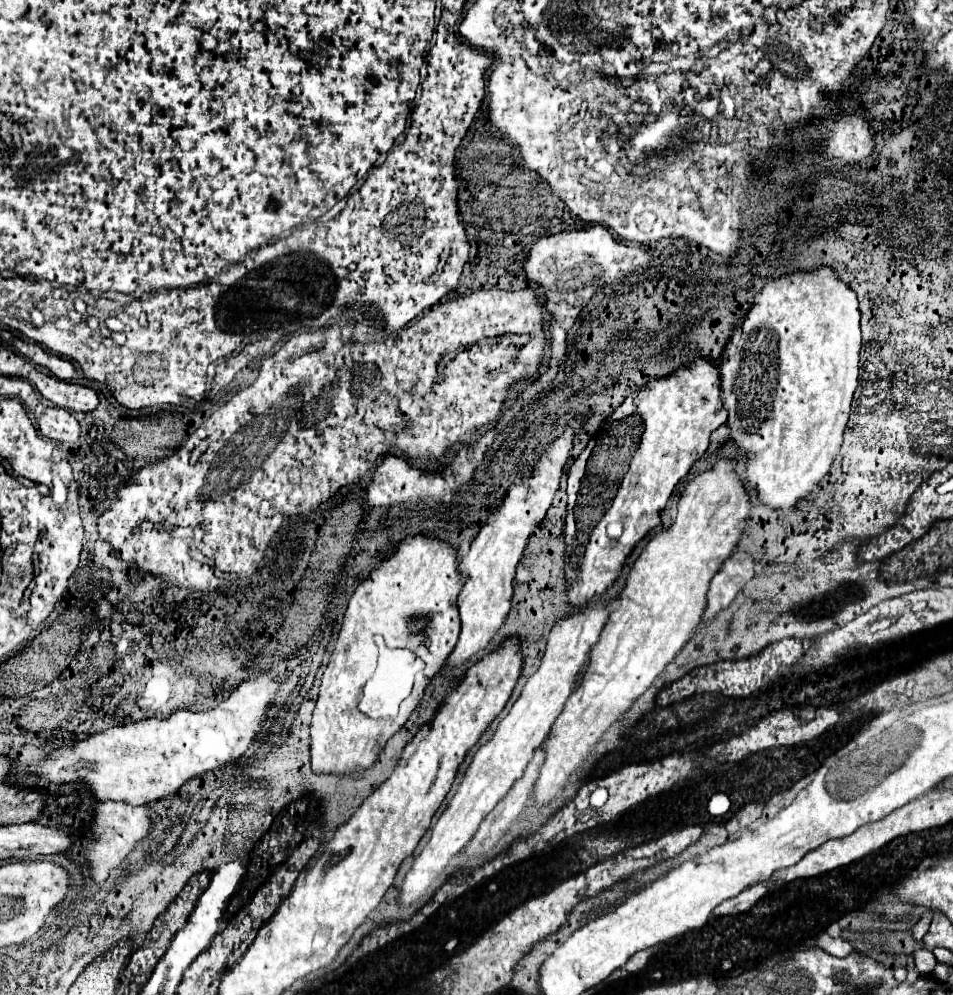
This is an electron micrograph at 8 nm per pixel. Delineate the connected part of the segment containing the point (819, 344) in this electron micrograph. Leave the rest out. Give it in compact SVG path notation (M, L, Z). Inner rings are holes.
M830 266L796 270L768 282L752 302L754 306L724 348L720 362L722 398L728 410L730 438L752 454L746 466L748 482L766 506L788 516L796 512L802 496L816 490L842 446L842 432L858 386L860 310L856 292Z

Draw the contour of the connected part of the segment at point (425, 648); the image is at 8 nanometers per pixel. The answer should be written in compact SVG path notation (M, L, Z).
M418 534L406 536L372 568L368 578L356 586L344 612L334 652L324 670L310 722L312 768L316 772L352 772L370 768L386 740L404 726L424 696L424 690L444 668L448 654L458 642L460 618L456 598L462 584L464 576L458 570L456 548L436 536Z

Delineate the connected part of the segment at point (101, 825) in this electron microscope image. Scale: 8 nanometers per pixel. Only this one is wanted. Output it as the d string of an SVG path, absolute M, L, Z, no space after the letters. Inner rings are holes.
M96 802L92 806L94 814L90 820L90 838L84 840L84 856L88 864L88 878L96 884L102 884L108 878L108 872L120 866L128 854L142 842L150 832L150 816L144 806L130 806L124 802Z

